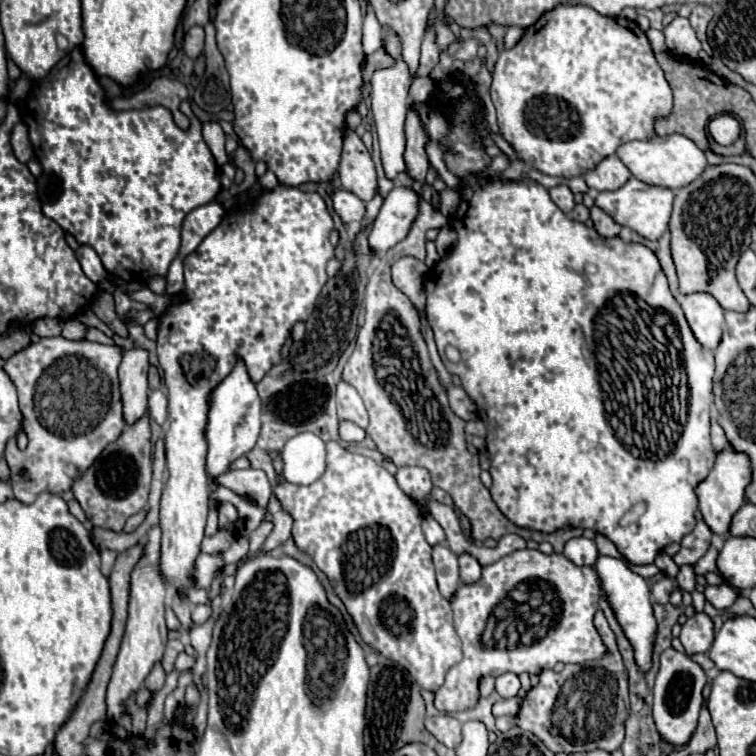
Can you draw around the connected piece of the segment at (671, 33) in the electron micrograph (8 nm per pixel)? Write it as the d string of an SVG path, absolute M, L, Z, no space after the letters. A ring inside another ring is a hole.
M675 17L665 29L663 29L665 41L667 45L673 45L673 53L681 55L681 57L691 57L697 55L701 51L701 43L695 37L693 27L689 25L687 19L683 17Z

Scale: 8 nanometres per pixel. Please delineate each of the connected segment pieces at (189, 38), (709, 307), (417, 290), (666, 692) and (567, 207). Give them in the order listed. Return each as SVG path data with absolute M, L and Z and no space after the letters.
M191 27L189 33L185 35L185 43L183 43L183 49L185 49L187 57L197 59L201 55L201 51L203 51L203 45L205 45L203 27Z
M709 293L685 295L685 299L681 301L681 309L695 339L705 349L713 351L719 345L723 331L723 309L715 301L715 297L709 297Z
M401 257L393 265L393 283L401 289L415 305L415 309L425 311L425 289L423 281L427 275L427 265L415 257Z
M669 647L661 653L661 667L659 667L657 681L655 681L653 721L665 743L685 745L691 741L691 737L697 729L699 709L701 709L701 701L703 701L701 693L703 693L705 683L707 683L705 671L691 657L675 651L673 647Z
M557 185L557 187L551 187L549 189L549 195L551 199L555 201L555 205L563 211L563 213L571 213L571 209L575 207L575 201L573 201L573 193L567 185Z

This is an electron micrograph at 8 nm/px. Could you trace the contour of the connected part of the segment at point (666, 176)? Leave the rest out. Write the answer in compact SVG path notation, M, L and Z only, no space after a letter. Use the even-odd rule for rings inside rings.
M679 133L663 135L663 137L655 135L649 141L623 143L623 145L617 147L615 155L643 183L657 185L657 187L669 187L669 189L677 189L677 187L687 185L689 181L697 179L703 173L705 165L707 165L705 153L691 139L687 139L685 135L679 135Z

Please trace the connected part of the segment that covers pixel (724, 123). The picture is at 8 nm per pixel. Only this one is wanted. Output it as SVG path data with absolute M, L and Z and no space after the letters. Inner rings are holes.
M723 113L723 115L717 115L713 117L709 123L707 123L707 131L711 135L711 139L719 145L731 145L739 139L739 133L741 133L741 125L739 121L729 115L729 113Z

